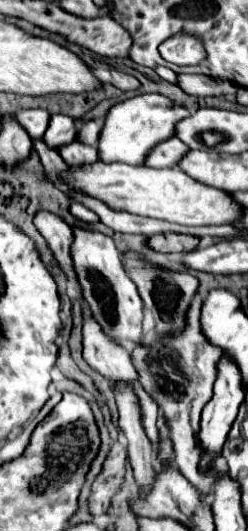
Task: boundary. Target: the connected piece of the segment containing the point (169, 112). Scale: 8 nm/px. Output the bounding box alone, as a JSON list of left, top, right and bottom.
[98,93,190,165]

